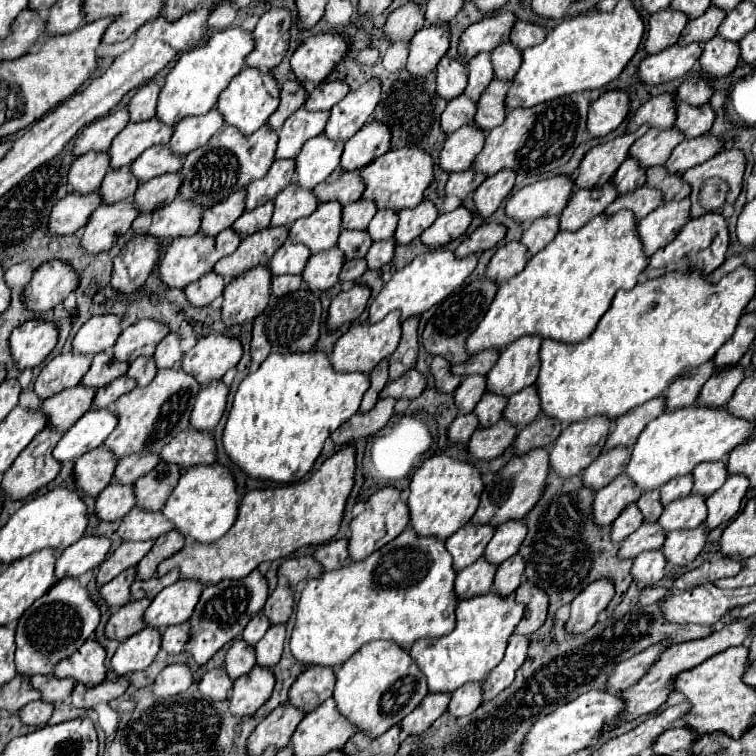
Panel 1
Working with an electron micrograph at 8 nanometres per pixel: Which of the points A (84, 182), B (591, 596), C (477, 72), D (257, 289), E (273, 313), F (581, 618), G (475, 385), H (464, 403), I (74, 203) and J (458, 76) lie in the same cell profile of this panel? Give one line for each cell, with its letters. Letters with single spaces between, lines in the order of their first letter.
A
B F
C
D
E
G H
I
J

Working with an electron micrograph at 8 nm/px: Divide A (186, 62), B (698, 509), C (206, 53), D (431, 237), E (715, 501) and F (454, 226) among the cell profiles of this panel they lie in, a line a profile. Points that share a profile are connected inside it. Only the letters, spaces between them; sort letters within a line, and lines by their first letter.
A C
B
D F
E

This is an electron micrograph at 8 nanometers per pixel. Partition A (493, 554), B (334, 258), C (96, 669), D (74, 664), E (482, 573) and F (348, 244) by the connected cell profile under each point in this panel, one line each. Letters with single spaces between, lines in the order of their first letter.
A
B
C D
E
F

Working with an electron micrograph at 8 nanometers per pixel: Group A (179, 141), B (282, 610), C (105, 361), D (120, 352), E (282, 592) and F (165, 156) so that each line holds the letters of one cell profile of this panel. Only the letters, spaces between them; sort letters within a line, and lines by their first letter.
A
B E
C
D
F

